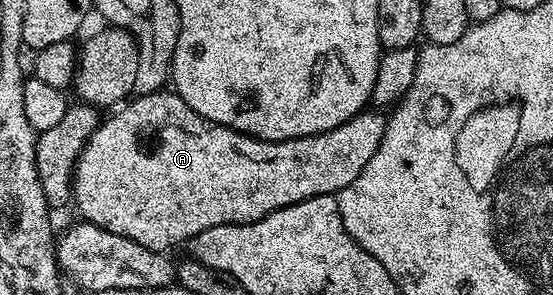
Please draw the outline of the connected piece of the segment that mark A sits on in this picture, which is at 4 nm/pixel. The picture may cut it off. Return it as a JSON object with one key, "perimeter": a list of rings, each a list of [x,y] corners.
{"perimeter":[[[162,89],[150,95],[130,98],[124,106],[117,110],[112,112],[114,115],[106,123],[104,120],[95,129],[95,133],[89,138],[79,157],[77,168],[73,171],[72,202],[74,204],[77,202],[78,209],[85,214],[82,216],[88,222],[94,223],[95,226],[107,229],[111,233],[119,233],[123,237],[131,237],[131,241],[139,241],[139,245],[147,245],[147,249],[152,251],[166,253],[172,252],[172,247],[177,247],[180,243],[181,246],[188,244],[189,240],[195,238],[199,233],[203,233],[203,229],[215,229],[219,225],[254,223],[279,209],[295,205],[299,201],[307,201],[311,197],[320,195],[336,195],[337,192],[347,189],[347,185],[351,185],[351,181],[355,181],[355,177],[359,177],[359,173],[363,173],[367,161],[371,161],[371,157],[375,157],[375,153],[383,141],[387,122],[386,116],[380,110],[366,109],[358,111],[355,117],[351,117],[343,125],[339,125],[327,133],[295,137],[287,141],[267,141],[244,135],[235,129],[219,125],[215,121],[207,121],[207,117],[195,113],[195,109],[191,109],[191,105],[187,105],[187,101],[183,101],[183,97],[179,97],[172,89]]]}

